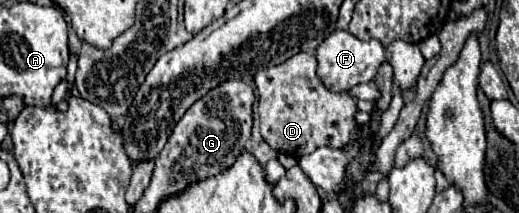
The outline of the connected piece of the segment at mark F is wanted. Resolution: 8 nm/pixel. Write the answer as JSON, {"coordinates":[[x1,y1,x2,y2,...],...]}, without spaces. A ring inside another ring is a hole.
{"coordinates":[[335,29,319,47,317,47,317,73,321,81,333,91,349,91,359,83,367,83,375,77,379,65,387,61,385,47,377,39,359,41,355,35,343,29]]}

